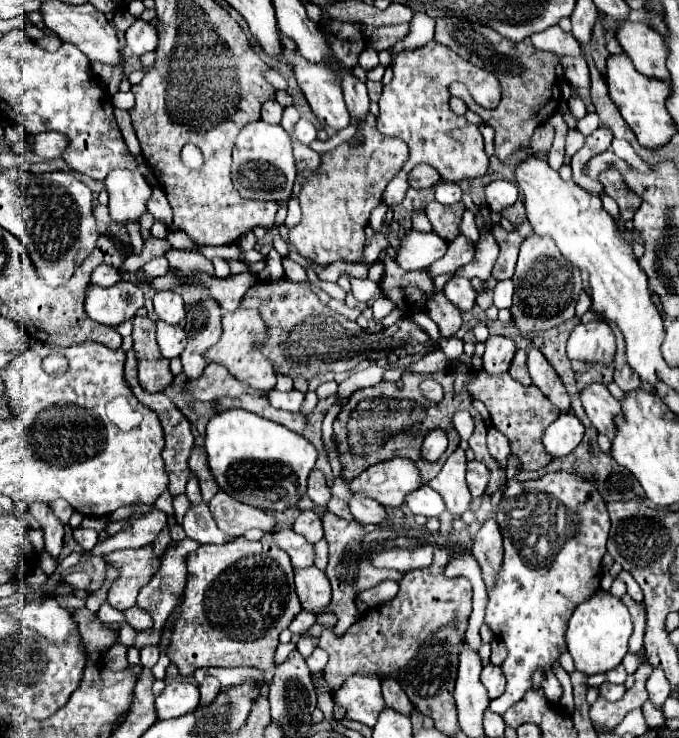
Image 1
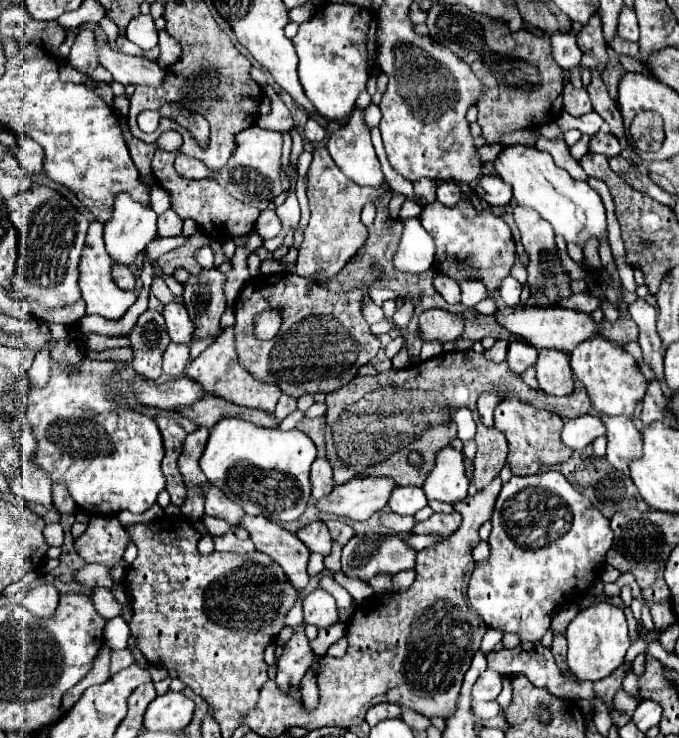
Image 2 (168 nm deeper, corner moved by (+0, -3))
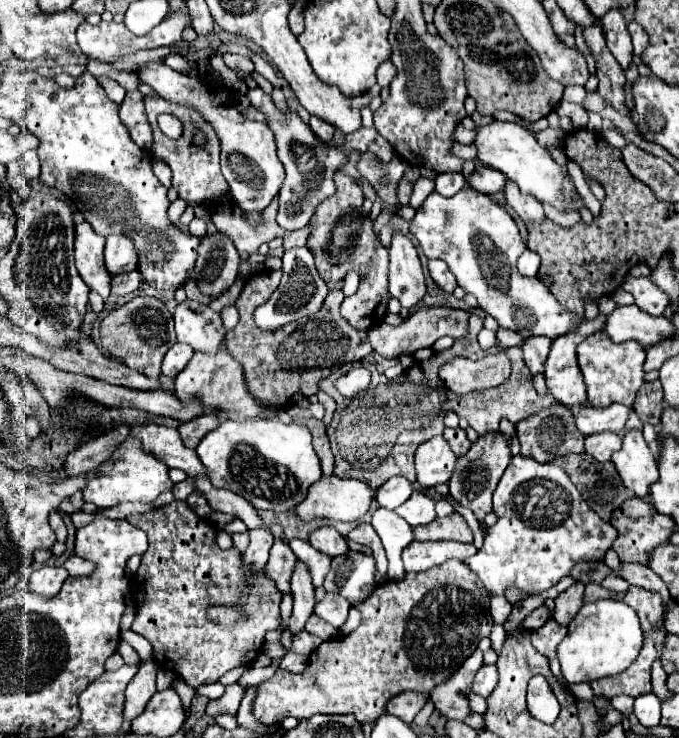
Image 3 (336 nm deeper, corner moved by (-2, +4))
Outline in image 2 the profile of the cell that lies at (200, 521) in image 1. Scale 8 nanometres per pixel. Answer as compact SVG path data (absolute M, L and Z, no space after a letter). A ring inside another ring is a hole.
M229 531L223 537L215 537L213 541L215 541L215 551L235 551L235 553L253 553L255 551L255 545L249 539L241 541L233 535L233 531Z

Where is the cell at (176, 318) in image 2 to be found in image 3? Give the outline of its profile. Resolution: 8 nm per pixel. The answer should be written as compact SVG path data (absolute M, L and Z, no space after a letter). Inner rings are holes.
M185 300L179 302L173 314L177 340L189 344L193 350L209 352L221 348L225 338L225 328L217 312L209 308L209 304Z

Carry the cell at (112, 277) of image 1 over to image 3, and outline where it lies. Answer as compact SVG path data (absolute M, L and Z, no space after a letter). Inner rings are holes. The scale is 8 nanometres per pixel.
M139 270L117 274L117 276L113 276L113 284L111 284L113 290L111 292L113 292L113 296L127 296L139 288L139 282L141 282Z

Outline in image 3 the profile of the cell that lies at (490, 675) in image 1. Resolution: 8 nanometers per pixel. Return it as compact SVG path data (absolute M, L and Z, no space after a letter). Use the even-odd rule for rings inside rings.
M481 666L475 680L473 680L473 692L487 698L497 686L497 666Z

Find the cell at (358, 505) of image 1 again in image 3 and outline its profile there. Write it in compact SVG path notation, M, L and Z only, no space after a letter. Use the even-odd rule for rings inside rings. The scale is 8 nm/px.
M415 492L407 502L403 502L395 512L409 524L409 526L421 526L435 518L435 502L421 492Z

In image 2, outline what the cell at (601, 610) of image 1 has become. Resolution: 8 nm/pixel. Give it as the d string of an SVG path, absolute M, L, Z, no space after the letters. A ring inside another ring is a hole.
M597 603L587 609L581 609L579 615L567 627L567 641L567 671L573 677L581 681L605 679L625 661L625 653L629 649L629 631L623 609L609 603Z

